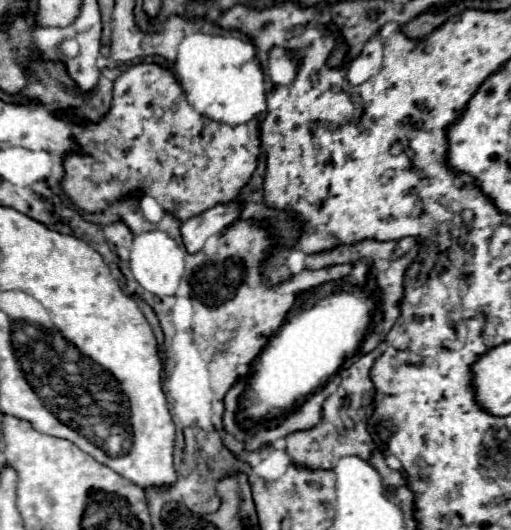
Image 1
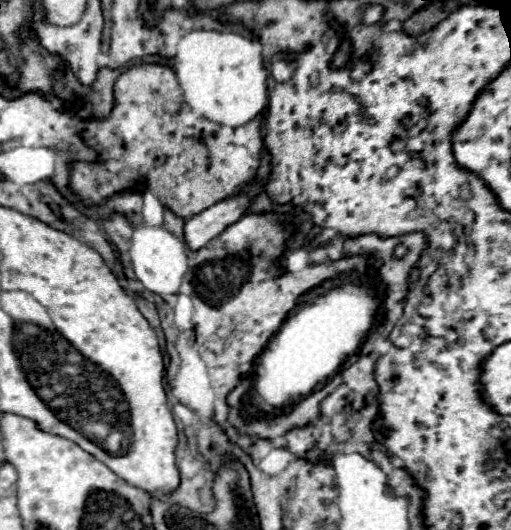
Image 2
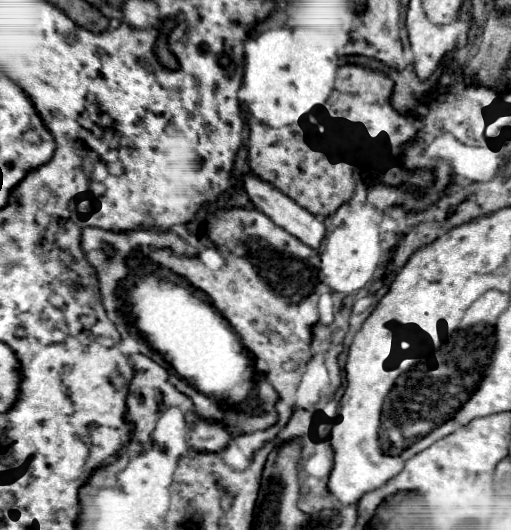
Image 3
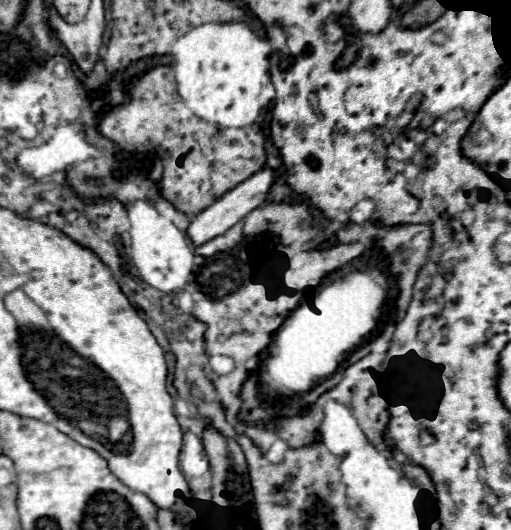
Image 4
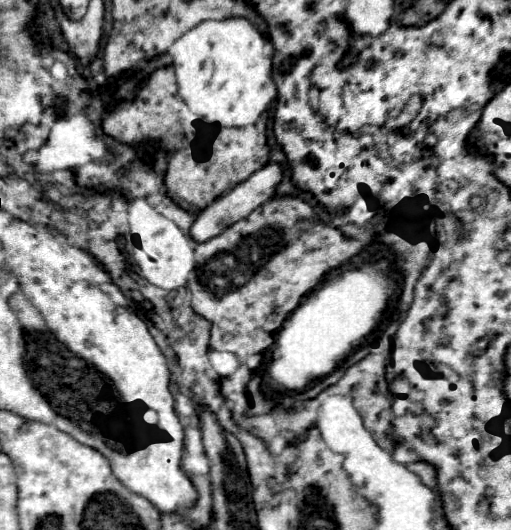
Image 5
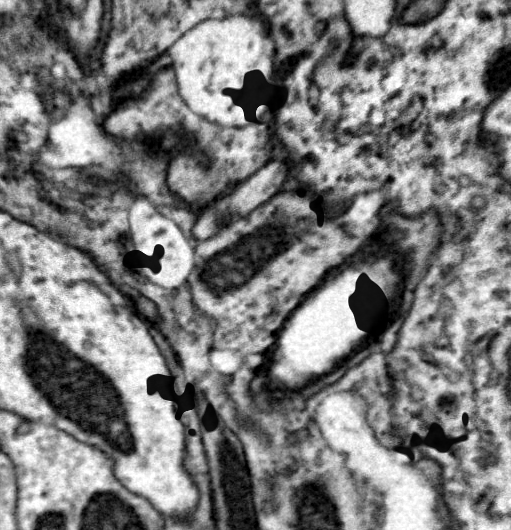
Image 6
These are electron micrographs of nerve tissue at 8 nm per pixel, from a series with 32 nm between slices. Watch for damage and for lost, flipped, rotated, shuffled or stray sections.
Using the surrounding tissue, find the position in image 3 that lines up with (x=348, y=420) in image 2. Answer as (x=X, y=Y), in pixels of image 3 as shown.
(x=162, y=420)

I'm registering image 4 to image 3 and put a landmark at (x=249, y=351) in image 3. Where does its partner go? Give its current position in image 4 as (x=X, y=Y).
(x=261, y=351)

